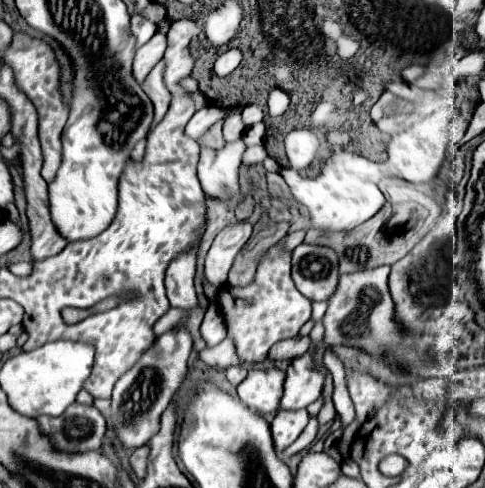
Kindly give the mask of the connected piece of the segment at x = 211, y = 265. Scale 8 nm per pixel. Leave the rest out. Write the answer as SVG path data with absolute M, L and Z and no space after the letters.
M249 221L245 223L235 223L235 225L227 225L213 241L207 257L205 257L205 277L221 287L227 283L227 275L231 269L231 263L235 259L235 255L241 251L247 243L247 239L251 237L253 225Z

